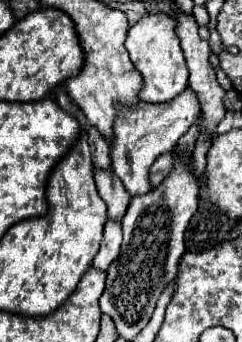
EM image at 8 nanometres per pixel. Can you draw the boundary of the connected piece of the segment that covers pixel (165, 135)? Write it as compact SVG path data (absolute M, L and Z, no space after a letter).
M185 88L179 96L175 96L169 102L161 102L161 104L139 102L133 108L121 110L115 122L115 142L111 146L111 160L113 160L113 172L119 176L119 180L123 182L125 190L131 196L149 194L153 190L149 182L151 164L159 154L175 148L177 140L197 122L199 112L201 112L201 104L191 88Z

